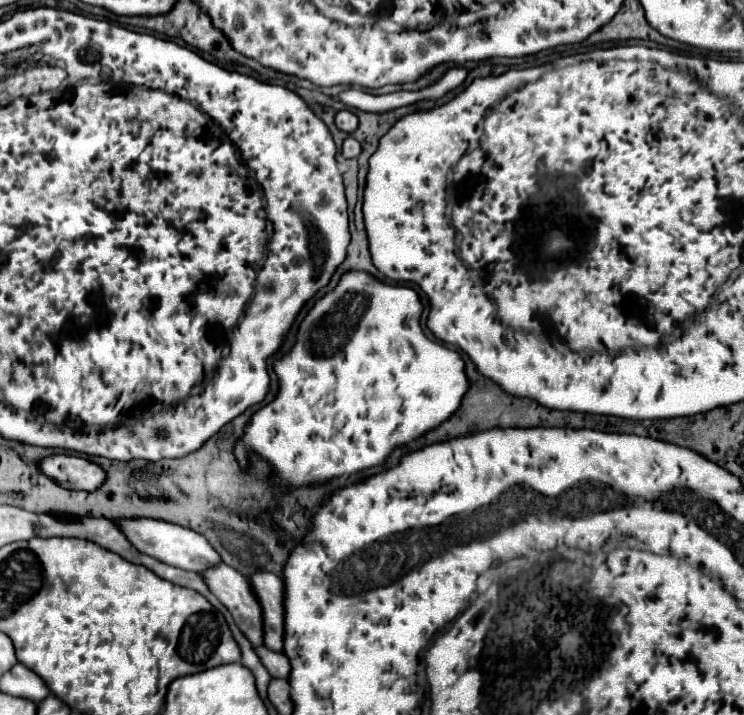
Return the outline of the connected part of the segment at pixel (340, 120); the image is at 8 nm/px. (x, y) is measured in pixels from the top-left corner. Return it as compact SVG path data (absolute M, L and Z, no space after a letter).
M341 110L341 112L337 114L337 118L335 118L335 124L337 124L339 130L343 130L343 132L347 132L347 134L353 134L353 132L357 130L357 126L359 126L359 120L357 120L357 116L355 116L353 112Z

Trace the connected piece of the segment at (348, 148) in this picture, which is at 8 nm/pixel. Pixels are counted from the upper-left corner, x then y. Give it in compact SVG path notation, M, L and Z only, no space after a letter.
M349 136L349 138L343 142L343 150L341 150L341 152L343 152L345 158L357 158L357 156L361 154L361 144L359 144L355 138Z

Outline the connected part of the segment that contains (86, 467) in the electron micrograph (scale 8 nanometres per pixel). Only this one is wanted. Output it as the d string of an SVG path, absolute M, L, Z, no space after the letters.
M53 454L45 456L37 462L39 470L55 480L59 486L69 488L69 490L95 490L103 484L105 472L79 456L67 456L67 454Z

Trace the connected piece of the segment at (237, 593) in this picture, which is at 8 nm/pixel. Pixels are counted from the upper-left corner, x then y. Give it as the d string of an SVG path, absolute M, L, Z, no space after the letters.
M217 564L203 572L207 586L211 592L229 608L235 624L249 638L249 642L257 648L263 646L263 616L261 604L251 590L251 582L247 576L239 574L235 568L227 564Z

